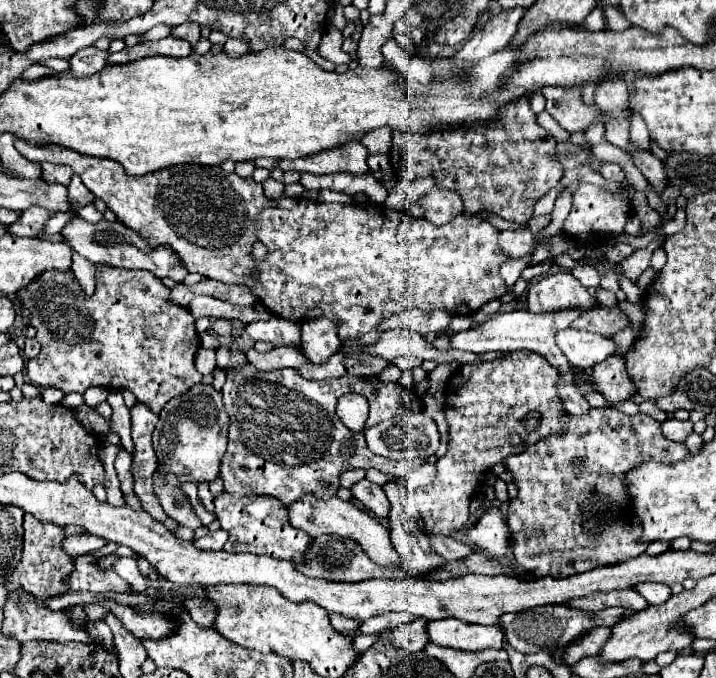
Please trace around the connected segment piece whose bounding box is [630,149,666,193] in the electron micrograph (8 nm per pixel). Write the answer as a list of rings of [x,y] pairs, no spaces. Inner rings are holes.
[[[636,149],[630,153],[632,155],[632,161],[634,165],[644,173],[644,177],[650,181],[650,185],[662,193],[664,189],[664,183],[666,183],[666,173],[662,169],[662,163],[658,157],[652,155],[652,151],[646,151],[646,149]]]

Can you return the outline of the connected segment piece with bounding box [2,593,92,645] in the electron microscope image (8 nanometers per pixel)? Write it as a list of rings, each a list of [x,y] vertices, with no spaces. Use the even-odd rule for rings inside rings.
[[[10,593],[8,601],[6,601],[2,631],[6,633],[6,637],[14,637],[22,645],[28,641],[34,641],[34,639],[46,639],[46,641],[58,641],[58,643],[68,643],[68,641],[92,643],[88,633],[84,633],[84,629],[72,621],[68,611],[50,611],[40,601],[18,595],[18,593]]]

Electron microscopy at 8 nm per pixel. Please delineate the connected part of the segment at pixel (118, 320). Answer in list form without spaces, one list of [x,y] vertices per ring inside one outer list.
[[[96,267],[96,293],[88,297],[72,271],[48,269],[16,295],[22,307],[30,311],[30,325],[36,329],[36,341],[42,345],[40,355],[26,365],[28,379],[34,385],[60,387],[64,393],[84,393],[90,385],[130,389],[140,403],[146,403],[154,413],[160,413],[172,397],[182,395],[202,379],[194,367],[196,347],[200,345],[194,317],[186,307],[170,301],[170,289],[152,273]]]

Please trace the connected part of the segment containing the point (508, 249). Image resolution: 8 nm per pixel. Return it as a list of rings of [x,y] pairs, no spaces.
[[[502,231],[500,233],[500,249],[512,259],[518,259],[530,253],[532,245],[534,245],[534,235],[530,231]]]

